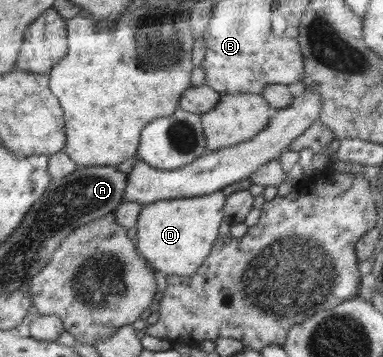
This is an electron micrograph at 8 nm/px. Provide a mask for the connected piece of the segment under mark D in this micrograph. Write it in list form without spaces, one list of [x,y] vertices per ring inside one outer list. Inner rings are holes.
[[[217,191],[203,196],[160,200],[144,205],[136,224],[136,251],[147,263],[152,264],[154,270],[168,276],[194,276],[219,238],[226,200],[223,192]]]

